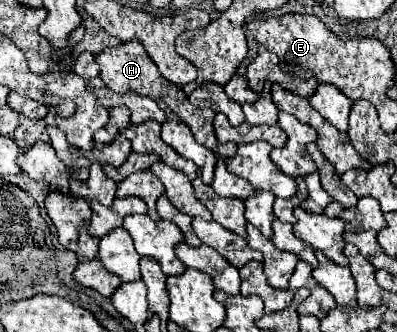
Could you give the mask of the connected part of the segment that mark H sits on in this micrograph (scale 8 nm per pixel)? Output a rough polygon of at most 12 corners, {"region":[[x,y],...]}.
{"region":[[142,43],[96,55],[100,79],[116,93],[162,99],[200,145],[232,157],[214,137],[212,109],[198,109],[158,73]]}

